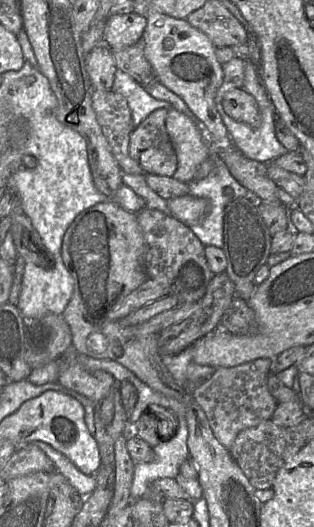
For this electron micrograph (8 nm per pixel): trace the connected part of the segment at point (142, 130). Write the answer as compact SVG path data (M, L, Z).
M156 109L133 129L129 140L129 155L145 174L173 177L177 155L165 128L168 109Z

